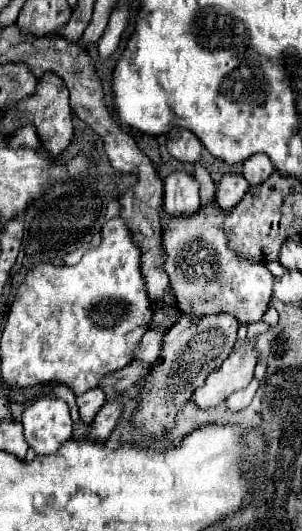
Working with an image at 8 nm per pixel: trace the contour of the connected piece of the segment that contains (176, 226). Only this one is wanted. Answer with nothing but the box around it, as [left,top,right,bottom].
[162,209,274,323]

